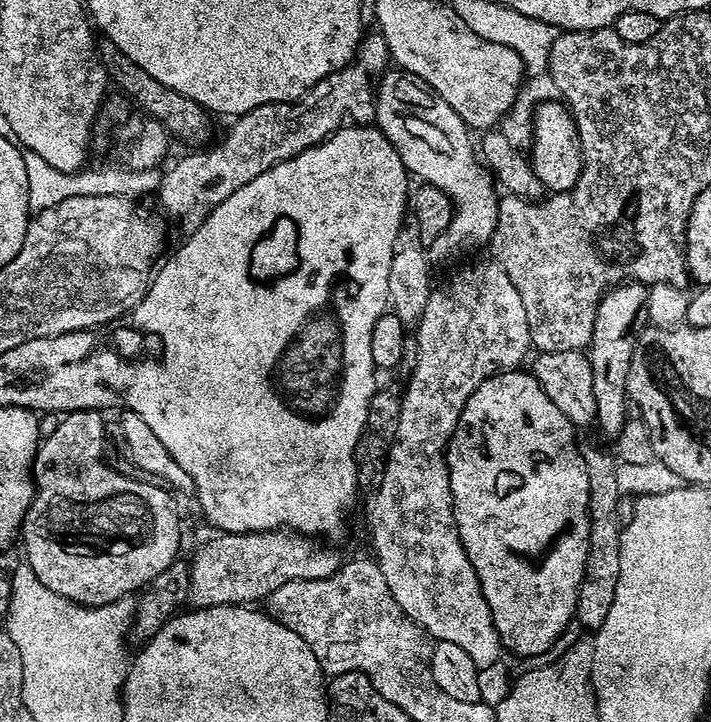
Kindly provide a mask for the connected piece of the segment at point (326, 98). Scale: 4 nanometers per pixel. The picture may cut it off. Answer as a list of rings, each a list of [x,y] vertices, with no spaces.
[[[379,34],[365,35],[352,63],[322,78],[322,82],[297,100],[263,104],[235,117],[236,125],[225,134],[224,140],[217,139],[211,147],[189,151],[189,156],[167,169],[158,189],[161,206],[180,223],[184,234],[191,234],[234,190],[246,186],[246,182],[254,182],[258,174],[318,146],[343,128],[371,125],[376,119],[378,81],[389,64],[383,38]]]

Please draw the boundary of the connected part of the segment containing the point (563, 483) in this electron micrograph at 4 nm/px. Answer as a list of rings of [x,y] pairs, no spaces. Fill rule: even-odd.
[[[513,370],[500,372],[496,376],[486,378],[474,394],[466,402],[462,414],[458,418],[458,426],[448,439],[448,473],[450,474],[450,490],[452,491],[452,509],[458,526],[458,534],[466,554],[476,571],[482,594],[492,611],[492,621],[496,632],[500,635],[500,643],[505,649],[517,652],[517,657],[523,658],[542,654],[552,648],[552,644],[568,628],[576,614],[576,596],[583,578],[583,568],[586,566],[587,548],[590,542],[591,520],[588,517],[588,480],[587,466],[580,453],[581,445],[576,442],[577,429],[546,398],[546,390],[528,370]]]

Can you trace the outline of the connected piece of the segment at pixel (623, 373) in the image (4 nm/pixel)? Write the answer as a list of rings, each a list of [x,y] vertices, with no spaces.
[[[625,282],[605,293],[595,314],[594,334],[591,335],[586,355],[588,361],[592,363],[594,374],[596,420],[608,438],[615,438],[625,422],[630,419],[630,401],[627,397],[628,379],[636,337],[632,330],[639,314],[641,317],[643,311],[646,310],[647,300],[647,289],[643,285]]]

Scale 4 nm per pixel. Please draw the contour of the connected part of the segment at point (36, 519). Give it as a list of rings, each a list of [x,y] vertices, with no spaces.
[[[89,410],[87,412],[69,412],[63,417],[64,420],[52,433],[43,437],[42,443],[37,447],[36,459],[34,461],[34,495],[32,504],[24,516],[22,525],[22,541],[24,540],[24,556],[26,563],[33,568],[45,586],[54,590],[64,598],[73,600],[75,603],[85,604],[90,607],[97,607],[100,604],[109,604],[123,596],[132,596],[139,593],[145,586],[151,584],[166,566],[170,566],[178,559],[176,552],[180,548],[180,516],[176,513],[176,504],[173,493],[167,487],[156,482],[149,482],[147,479],[131,480],[131,475],[120,472],[111,463],[104,461],[106,453],[106,431],[104,432],[104,420],[99,411]]]

